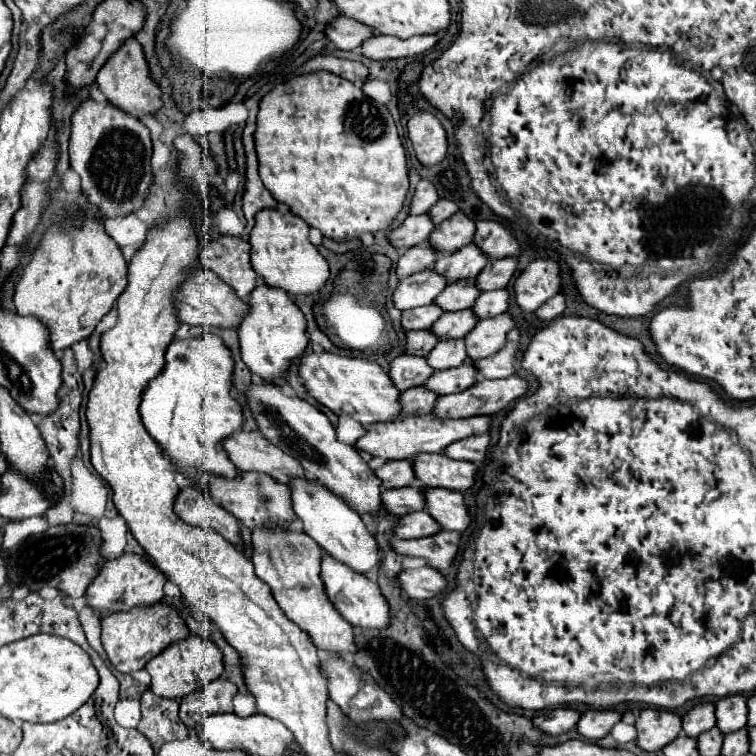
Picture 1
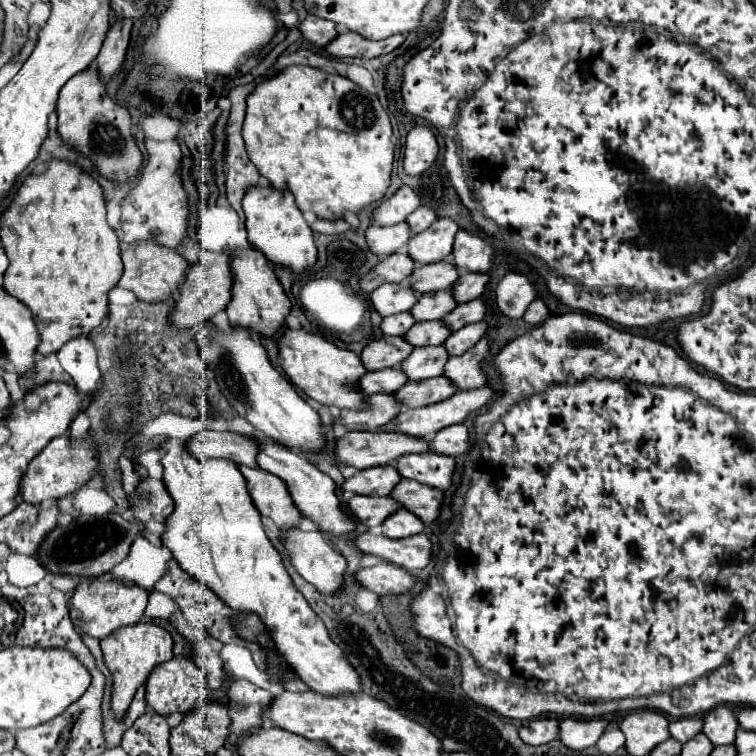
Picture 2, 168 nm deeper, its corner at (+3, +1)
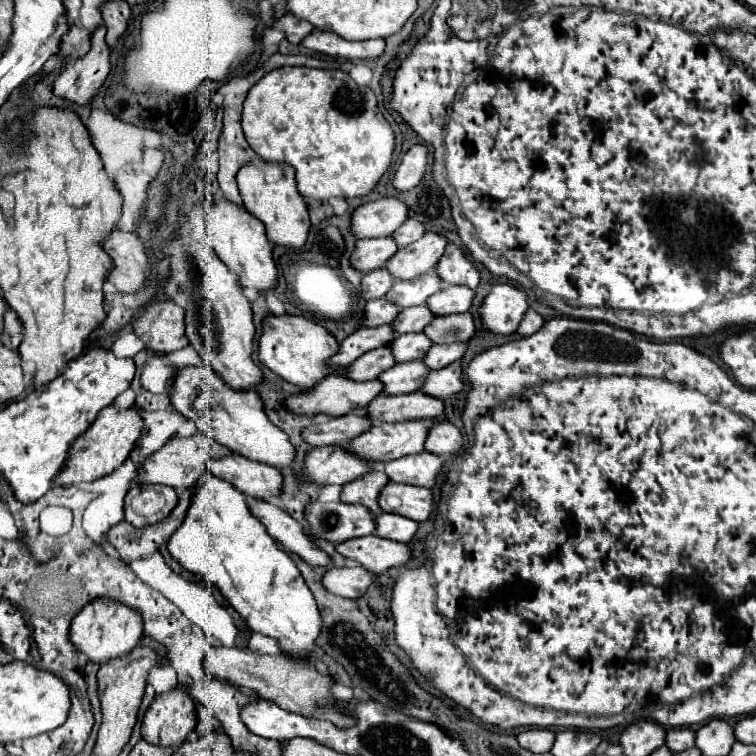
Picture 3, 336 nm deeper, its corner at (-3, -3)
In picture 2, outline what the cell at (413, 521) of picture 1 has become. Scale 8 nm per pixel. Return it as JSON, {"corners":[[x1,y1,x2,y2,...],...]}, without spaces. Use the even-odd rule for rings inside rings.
{"corners":[[399,508,395,510,383,524,381,524,381,532,389,538,401,539,413,536,417,532,423,532,425,524,415,516,409,514,407,510]]}

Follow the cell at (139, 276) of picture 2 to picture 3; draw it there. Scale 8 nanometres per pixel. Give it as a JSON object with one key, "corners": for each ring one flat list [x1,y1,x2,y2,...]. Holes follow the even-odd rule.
{"corners":[[115,230,115,234,111,234,109,240,105,242,105,248,115,262,115,268,113,272,109,272,107,280,119,292,125,292,125,294,129,292,135,294,141,288,145,288,145,282,147,282,145,272,151,270,151,266,149,266,147,250,139,240,139,236]]}

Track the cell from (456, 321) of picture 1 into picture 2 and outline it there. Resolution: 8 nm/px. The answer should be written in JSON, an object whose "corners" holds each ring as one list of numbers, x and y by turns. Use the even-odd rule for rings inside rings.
{"corners":[[431,320,431,322,413,324,403,338,411,346,437,346,437,344,443,344,447,336,449,336,449,330,445,330,445,324,441,320]]}

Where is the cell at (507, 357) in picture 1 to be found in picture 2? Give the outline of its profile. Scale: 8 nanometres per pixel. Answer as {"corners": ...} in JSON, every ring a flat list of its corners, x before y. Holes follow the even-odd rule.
{"corners":[[481,338,471,350,461,356,453,356,445,364,443,376,447,376,459,390,471,390,485,386,485,374,481,364,489,354,489,338]]}

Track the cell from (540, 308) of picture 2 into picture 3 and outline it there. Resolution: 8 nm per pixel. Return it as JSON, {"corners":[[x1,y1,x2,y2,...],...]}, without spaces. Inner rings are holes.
{"corners":[[529,308,529,310,525,312,519,328,517,328,517,334,521,334,521,336,531,336,531,334,535,334,535,332,543,326,543,322,545,322,543,316,537,314,533,308]]}

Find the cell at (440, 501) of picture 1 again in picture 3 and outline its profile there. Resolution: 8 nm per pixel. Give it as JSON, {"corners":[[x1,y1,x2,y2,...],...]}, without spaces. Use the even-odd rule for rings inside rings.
{"corners":[[391,482,383,488,379,506,385,512,401,514,415,522,425,522,433,512,433,490]]}

